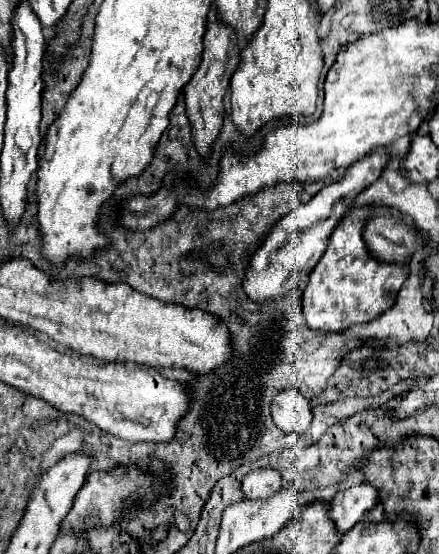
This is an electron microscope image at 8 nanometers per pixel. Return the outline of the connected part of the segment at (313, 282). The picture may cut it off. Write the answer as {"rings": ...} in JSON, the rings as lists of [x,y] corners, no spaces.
{"rings":[[[354,209],[344,215],[328,239],[328,247],[310,273],[304,289],[304,319],[310,329],[340,333],[356,323],[368,323],[380,317],[396,301],[402,283],[408,277],[406,267],[386,265],[372,259],[364,247],[362,227],[370,209]]]}

